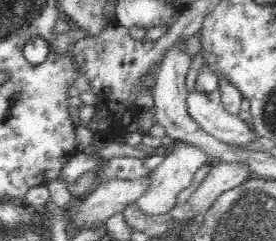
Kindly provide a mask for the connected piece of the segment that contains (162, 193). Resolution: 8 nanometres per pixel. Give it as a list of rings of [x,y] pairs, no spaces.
[[[176,140],[171,153],[152,171],[149,190],[136,202],[139,209],[147,215],[160,215],[169,212],[177,204],[177,194],[191,186],[194,174],[210,160],[201,147],[187,141]]]

